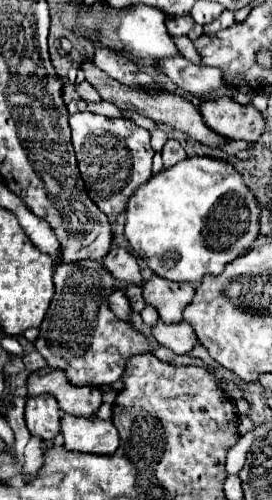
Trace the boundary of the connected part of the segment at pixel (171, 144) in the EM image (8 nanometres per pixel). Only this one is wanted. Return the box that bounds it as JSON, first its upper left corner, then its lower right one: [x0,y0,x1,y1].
[162,139,186,167]

